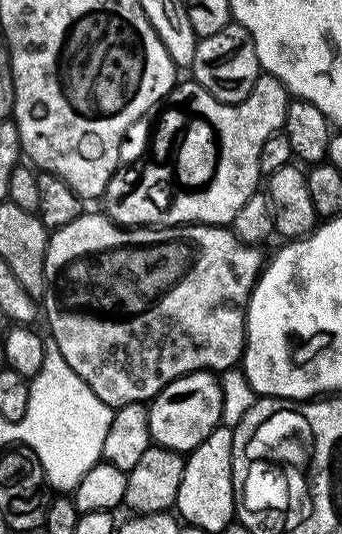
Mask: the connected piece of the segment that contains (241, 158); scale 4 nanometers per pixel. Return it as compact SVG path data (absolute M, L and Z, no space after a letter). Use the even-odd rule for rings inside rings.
M264 73L257 79L252 92L240 103L220 103L211 93L203 91L195 85L189 85L181 93L180 99L175 99L165 102L159 108L159 111L161 110L160 116L156 119L156 128L153 129L152 136L148 139L148 148L145 149L144 156L133 167L126 168L127 166L125 166L123 169L117 170L116 174L112 176L112 180L108 182L107 189L104 190L102 204L104 203L105 208L103 207L103 210L108 218L119 223L122 227L181 227L184 223L205 223L211 227L223 227L231 224L232 218L238 213L238 209L242 209L242 205L246 205L246 201L250 201L250 197L257 194L259 187L256 186L259 183L261 186L260 154L262 153L262 145L270 136L277 134L283 128L290 102L290 92L274 76Z

